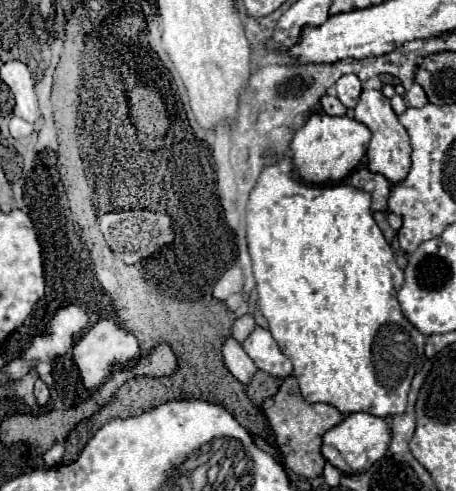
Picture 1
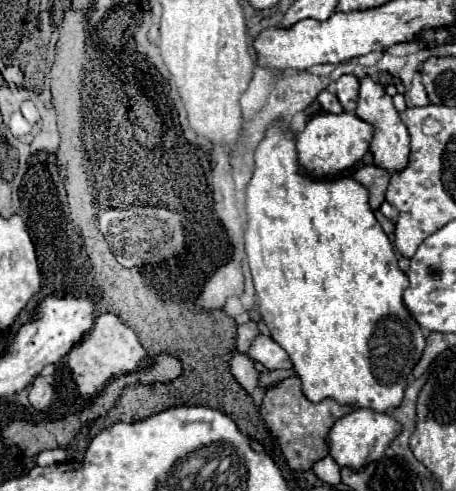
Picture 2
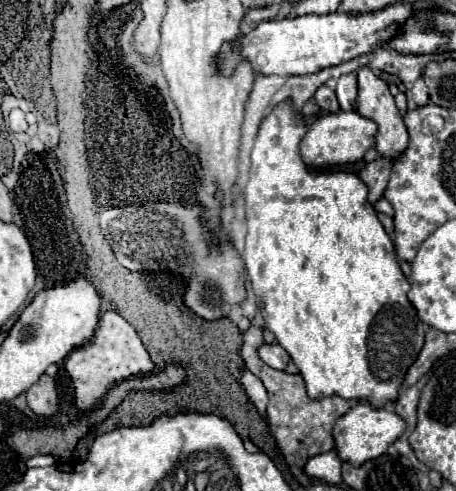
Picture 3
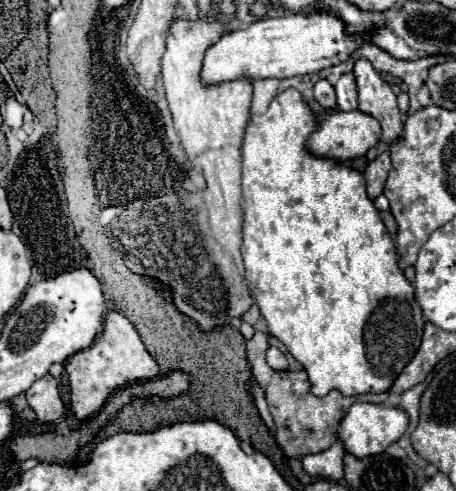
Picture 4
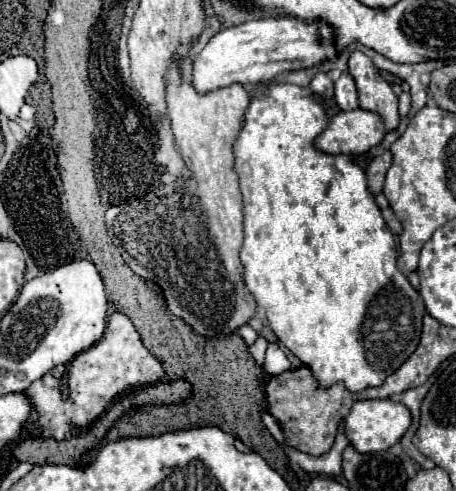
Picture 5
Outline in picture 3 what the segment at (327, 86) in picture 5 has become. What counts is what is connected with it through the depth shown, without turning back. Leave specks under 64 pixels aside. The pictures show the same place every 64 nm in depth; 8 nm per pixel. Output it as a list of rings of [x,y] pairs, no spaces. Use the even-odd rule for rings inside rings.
[[[322,84],[322,86],[316,90],[314,98],[316,98],[318,106],[320,106],[322,110],[326,110],[326,112],[338,112],[338,110],[340,110],[334,90],[330,90],[326,84]]]

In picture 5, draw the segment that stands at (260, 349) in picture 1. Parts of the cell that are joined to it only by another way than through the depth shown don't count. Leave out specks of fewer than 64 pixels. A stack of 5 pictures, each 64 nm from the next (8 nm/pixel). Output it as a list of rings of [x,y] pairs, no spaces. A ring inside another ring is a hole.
[[[268,344],[266,358],[264,358],[264,370],[270,376],[276,376],[280,372],[290,370],[290,360],[288,360],[288,356],[284,354],[284,350],[278,344]]]

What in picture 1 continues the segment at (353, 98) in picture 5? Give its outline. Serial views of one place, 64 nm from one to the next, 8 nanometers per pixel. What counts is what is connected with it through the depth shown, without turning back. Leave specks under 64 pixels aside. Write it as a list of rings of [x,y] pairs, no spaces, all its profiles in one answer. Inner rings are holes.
[[[346,74],[336,82],[336,90],[338,90],[338,100],[352,110],[362,94],[362,82],[358,80],[356,74]]]

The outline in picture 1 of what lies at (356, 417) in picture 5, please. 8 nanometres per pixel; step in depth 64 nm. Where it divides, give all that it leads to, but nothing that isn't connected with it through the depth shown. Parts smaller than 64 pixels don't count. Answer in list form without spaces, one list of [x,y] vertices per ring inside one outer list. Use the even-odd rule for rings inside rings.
[[[354,412],[346,416],[336,428],[330,428],[324,434],[322,454],[328,462],[332,462],[340,472],[354,474],[354,472],[366,472],[378,458],[386,454],[390,446],[390,428],[384,418],[372,416],[368,412]]]

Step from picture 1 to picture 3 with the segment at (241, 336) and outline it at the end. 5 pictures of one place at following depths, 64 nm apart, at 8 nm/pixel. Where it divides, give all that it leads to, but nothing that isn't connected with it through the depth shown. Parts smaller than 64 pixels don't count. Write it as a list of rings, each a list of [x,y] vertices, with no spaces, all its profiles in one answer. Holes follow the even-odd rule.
[[[252,326],[248,332],[242,334],[242,338],[244,338],[242,358],[246,362],[246,368],[254,376],[258,376],[262,380],[264,388],[268,390],[268,426],[282,450],[286,462],[290,466],[294,466],[294,462],[296,462],[296,466],[304,466],[308,462],[308,458],[332,450],[334,448],[334,438],[332,438],[334,422],[340,416],[344,416],[360,400],[344,400],[340,396],[328,396],[322,400],[308,398],[302,374],[278,372],[260,360],[258,348],[260,348],[260,344],[264,344],[264,336],[262,336],[260,328]]]

